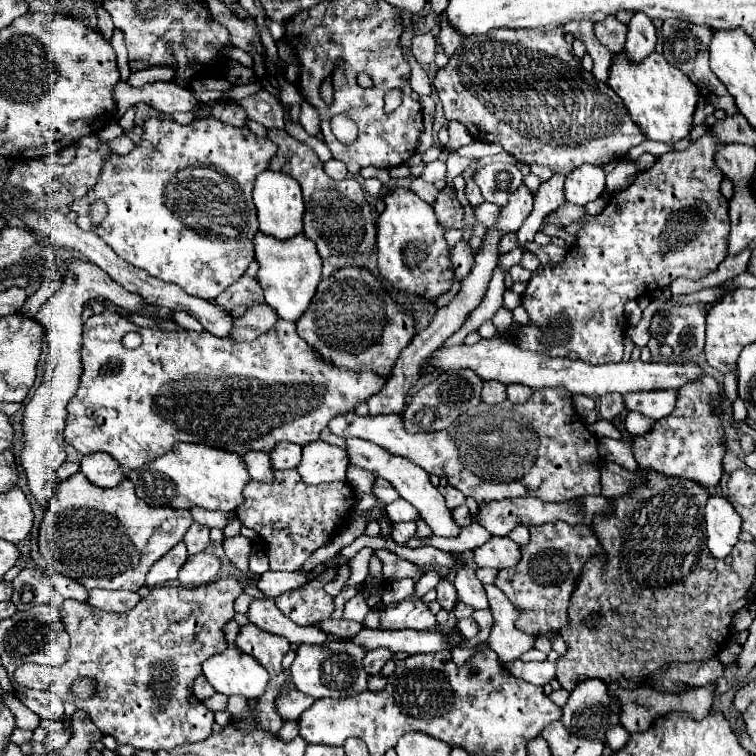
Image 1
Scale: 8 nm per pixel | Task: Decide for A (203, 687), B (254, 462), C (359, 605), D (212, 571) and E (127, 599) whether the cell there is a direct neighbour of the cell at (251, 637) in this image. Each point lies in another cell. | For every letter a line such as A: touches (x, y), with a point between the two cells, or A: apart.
A: apart
B: apart
C: apart
D: apart
E: apart

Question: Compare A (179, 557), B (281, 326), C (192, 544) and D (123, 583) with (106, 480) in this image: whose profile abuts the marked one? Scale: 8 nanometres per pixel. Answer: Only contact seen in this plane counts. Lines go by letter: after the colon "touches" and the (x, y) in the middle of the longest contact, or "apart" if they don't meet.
A: apart
B: touches (105, 453)
C: apart
D: touches (98, 485)

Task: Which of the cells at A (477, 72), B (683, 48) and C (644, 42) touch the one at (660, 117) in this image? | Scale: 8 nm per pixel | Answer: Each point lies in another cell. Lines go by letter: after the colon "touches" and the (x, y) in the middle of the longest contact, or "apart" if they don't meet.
A: touches (627, 110)
B: touches (682, 72)
C: touches (635, 60)

